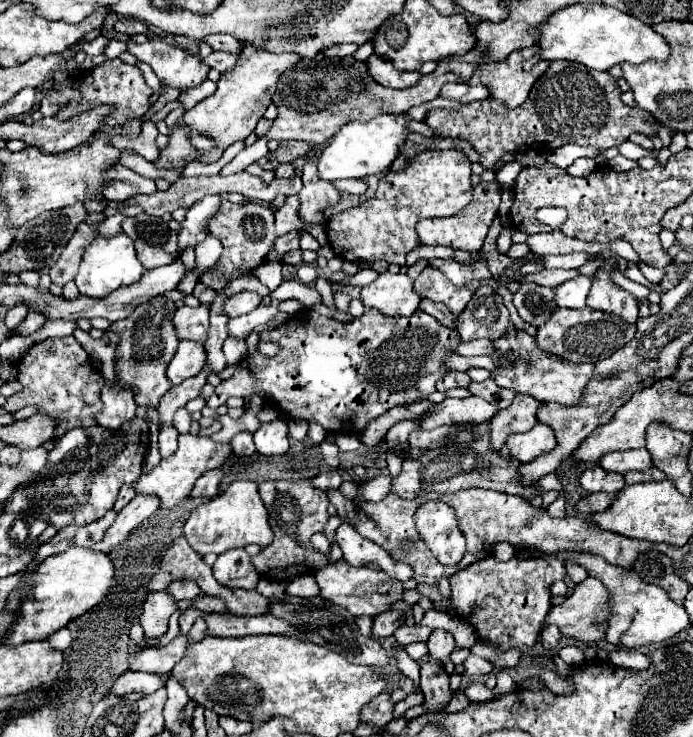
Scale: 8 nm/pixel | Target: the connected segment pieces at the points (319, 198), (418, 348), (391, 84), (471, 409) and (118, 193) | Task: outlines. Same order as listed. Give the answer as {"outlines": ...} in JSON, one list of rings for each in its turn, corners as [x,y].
{"outlines":[[[[308,162],[302,170],[302,190],[298,194],[298,200],[300,200],[300,206],[298,206],[298,216],[308,224],[308,226],[316,226],[316,224],[322,224],[324,222],[324,212],[328,206],[334,206],[338,200],[340,200],[340,194],[338,190],[322,180],[318,176],[318,170],[316,170],[316,164],[314,162]]],[[[304,308],[282,326],[264,330],[260,338],[280,344],[280,354],[276,358],[256,354],[240,360],[234,376],[216,386],[208,406],[216,410],[230,396],[248,400],[258,392],[264,398],[272,398],[280,412],[292,418],[314,420],[332,434],[358,434],[386,410],[398,404],[420,402],[436,390],[436,382],[448,372],[442,360],[452,346],[460,344],[456,330],[438,324],[422,310],[408,318],[390,318],[374,312],[374,308],[366,308],[362,318],[350,322],[338,322]]],[[[372,54],[368,58],[366,66],[368,66],[370,76],[374,76],[374,80],[378,84],[388,86],[388,88],[406,88],[406,86],[412,86],[420,80],[418,72],[398,72],[392,64],[388,64],[386,60],[382,60],[376,54]]],[[[476,396],[464,400],[444,398],[440,404],[434,404],[422,418],[416,418],[414,422],[420,426],[420,430],[434,430],[438,426],[450,424],[490,422],[496,412],[498,408],[494,408],[494,404],[486,404],[486,400]]],[[[120,164],[118,168],[114,168],[114,172],[110,172],[110,184],[102,188],[102,194],[106,200],[118,200],[118,202],[124,202],[138,194],[154,194],[154,192],[156,192],[154,180],[142,178],[140,174]]]]}

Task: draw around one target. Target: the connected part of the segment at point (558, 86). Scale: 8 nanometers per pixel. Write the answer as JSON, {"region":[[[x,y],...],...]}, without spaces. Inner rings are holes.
{"region":[[[556,60],[534,82],[528,100],[508,110],[498,100],[486,98],[480,102],[464,104],[460,110],[436,108],[424,116],[424,122],[438,134],[470,142],[480,154],[482,168],[494,164],[506,154],[524,154],[528,150],[552,152],[568,142],[594,148],[620,146],[630,134],[638,132],[656,138],[658,130],[652,126],[654,118],[642,108],[630,108],[620,100],[620,88],[608,72],[590,70],[578,62]]]}

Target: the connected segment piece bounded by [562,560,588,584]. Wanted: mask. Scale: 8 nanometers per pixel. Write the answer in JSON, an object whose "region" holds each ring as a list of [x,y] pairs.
{"region":[[[562,560],[564,562],[564,568],[566,568],[566,572],[568,572],[568,576],[576,582],[576,584],[580,584],[580,582],[584,582],[586,578],[588,578],[588,572],[586,572],[586,568],[582,568],[580,564],[576,564],[574,560]]]}

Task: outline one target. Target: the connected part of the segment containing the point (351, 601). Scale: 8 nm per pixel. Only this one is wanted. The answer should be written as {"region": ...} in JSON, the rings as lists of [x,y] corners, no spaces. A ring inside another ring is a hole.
{"region":[[[338,560],[338,562],[324,566],[322,570],[318,570],[314,574],[314,578],[320,586],[322,598],[346,608],[352,616],[376,616],[380,612],[386,612],[388,604],[400,600],[402,592],[404,592],[402,582],[390,580],[390,576],[386,572],[376,572],[376,570],[370,570],[364,566],[356,568],[344,560]]]}

